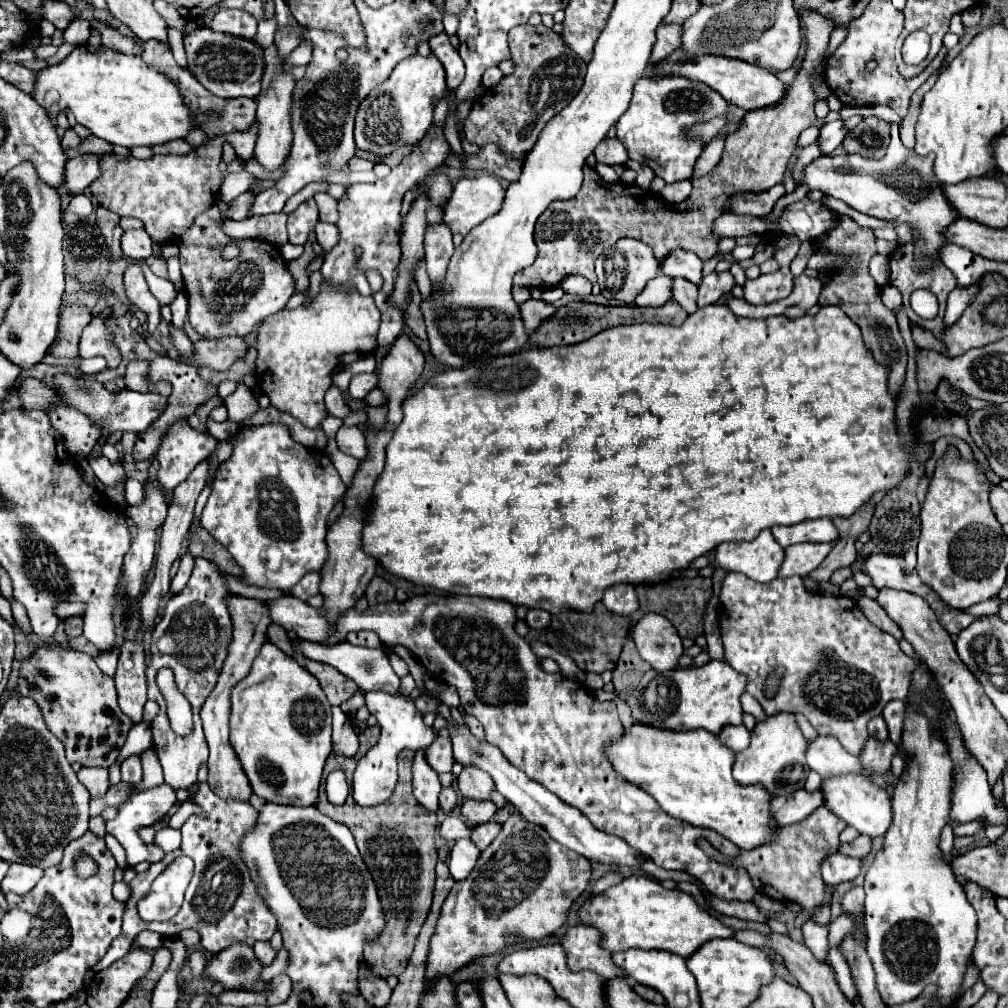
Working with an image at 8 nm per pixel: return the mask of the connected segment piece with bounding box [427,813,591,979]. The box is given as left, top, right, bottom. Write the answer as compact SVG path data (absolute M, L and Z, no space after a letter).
M511 813L509 819L503 823L497 839L481 853L471 875L463 881L457 881L447 895L435 935L431 939L431 949L427 957L427 979L433 979L435 975L451 975L453 971L471 963L475 957L501 951L505 945L513 943L515 935L523 939L543 939L551 935L565 923L571 903L583 891L587 891L589 879L589 859L565 849L555 839L551 839L547 831L543 831L543 827L527 823L523 815Z

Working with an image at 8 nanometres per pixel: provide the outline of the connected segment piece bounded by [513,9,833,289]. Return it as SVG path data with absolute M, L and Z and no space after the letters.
M801 11L799 15L801 21L801 31L805 35L805 57L801 61L801 67L793 79L791 85L787 85L787 91L781 99L781 103L775 103L771 107L759 107L755 111L747 111L743 121L739 123L739 129L729 133L725 139L725 149L723 149L723 157L721 161L713 167L713 171L709 171L703 177L693 179L693 191L689 195L689 199L685 203L679 205L665 205L655 193L643 191L637 185L623 185L623 183L607 183L603 179L599 179L597 171L585 165L585 181L581 191L569 199L569 201L553 201L537 219L535 223L535 243L539 249L539 255L535 259L533 265L525 267L523 271L519 271L513 279L515 285L523 285L523 287L553 287L557 285L563 277L567 275L583 275L587 277L591 283L597 283L597 275L593 269L593 261L607 249L613 247L621 237L631 237L631 239L639 239L643 243L649 243L649 247L653 249L655 257L661 261L663 257L667 257L671 251L675 249L687 249L693 251L695 255L699 255L701 259L711 259L715 257L717 251L717 241L719 237L713 235L713 221L721 215L727 199L739 191L765 191L777 183L783 181L783 173L787 169L789 157L793 155L799 135L803 129L816 125L821 128L823 120L815 117L815 103L819 101L813 89L813 81L815 79L823 79L825 77L825 65L827 65L827 51L829 51L829 35L833 31L833 23L827 17L821 17L815 11Z

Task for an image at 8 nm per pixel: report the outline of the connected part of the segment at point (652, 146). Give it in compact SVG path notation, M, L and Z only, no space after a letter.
M643 77L635 83L629 109L615 123L617 139L625 145L629 159L649 163L657 177L667 183L691 179L693 165L701 155L703 145L687 141L683 127L691 127L701 121L709 121L727 109L727 101L703 83L691 83L689 79L651 79Z

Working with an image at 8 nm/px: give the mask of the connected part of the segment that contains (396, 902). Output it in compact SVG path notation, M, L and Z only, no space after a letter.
M399 771L399 783L391 799L375 807L359 807L351 795L343 805L331 805L325 797L321 783L317 809L337 819L339 823L345 823L351 829L359 853L377 885L377 895L383 913L387 917L387 923L379 939L367 943L365 961L381 977L399 975L407 967L407 959L411 957L415 939L431 907L431 897L435 887L435 865L437 865L437 849L433 839L437 817L433 811L423 809L419 801L413 797L411 771Z

